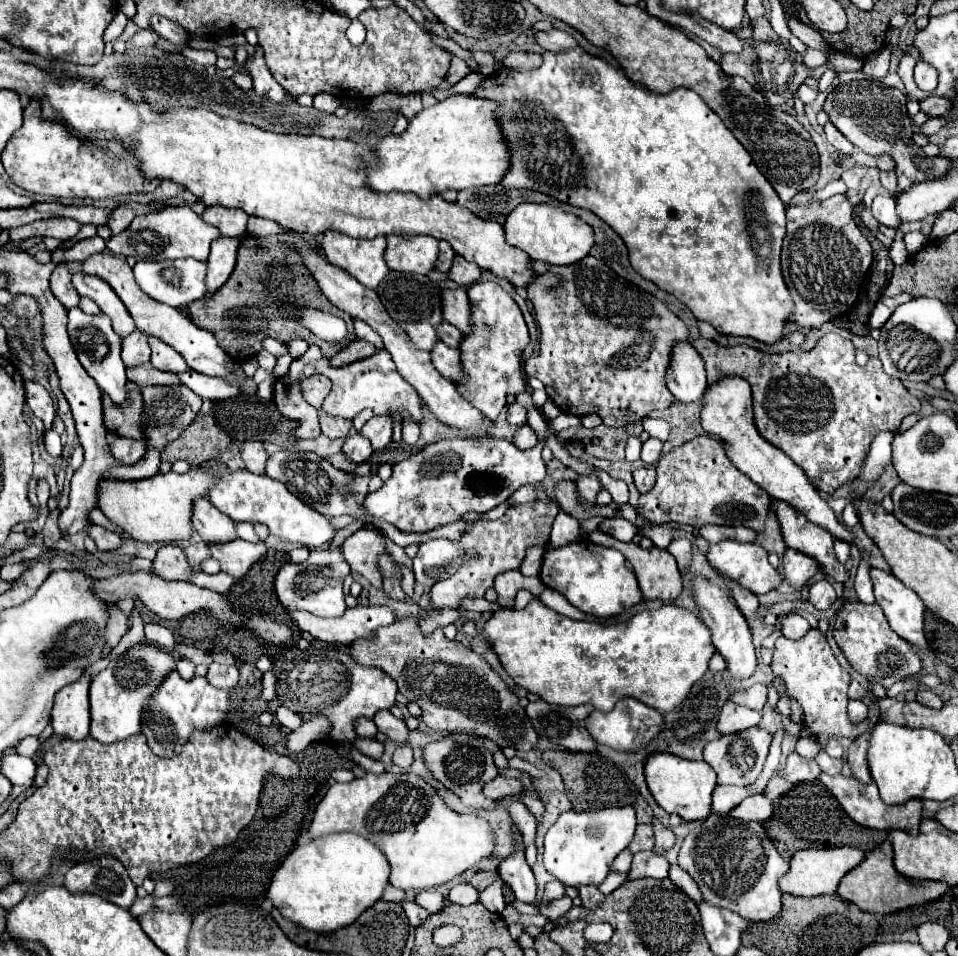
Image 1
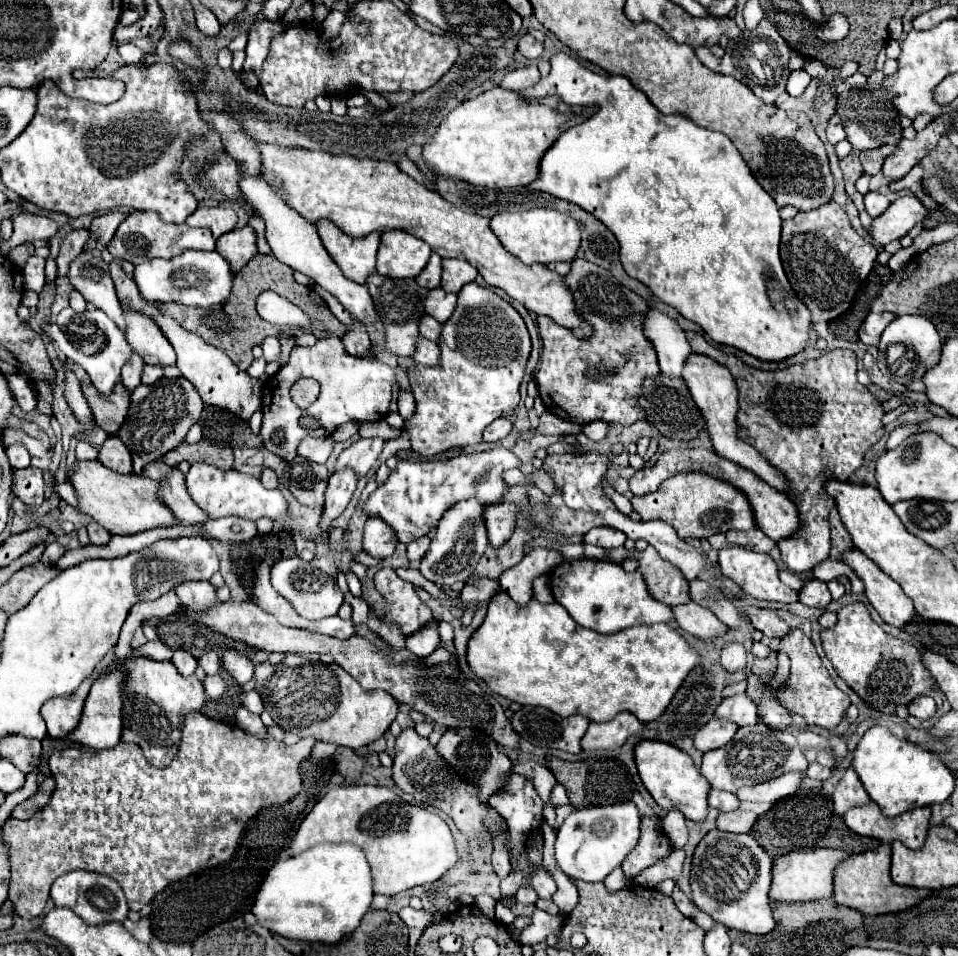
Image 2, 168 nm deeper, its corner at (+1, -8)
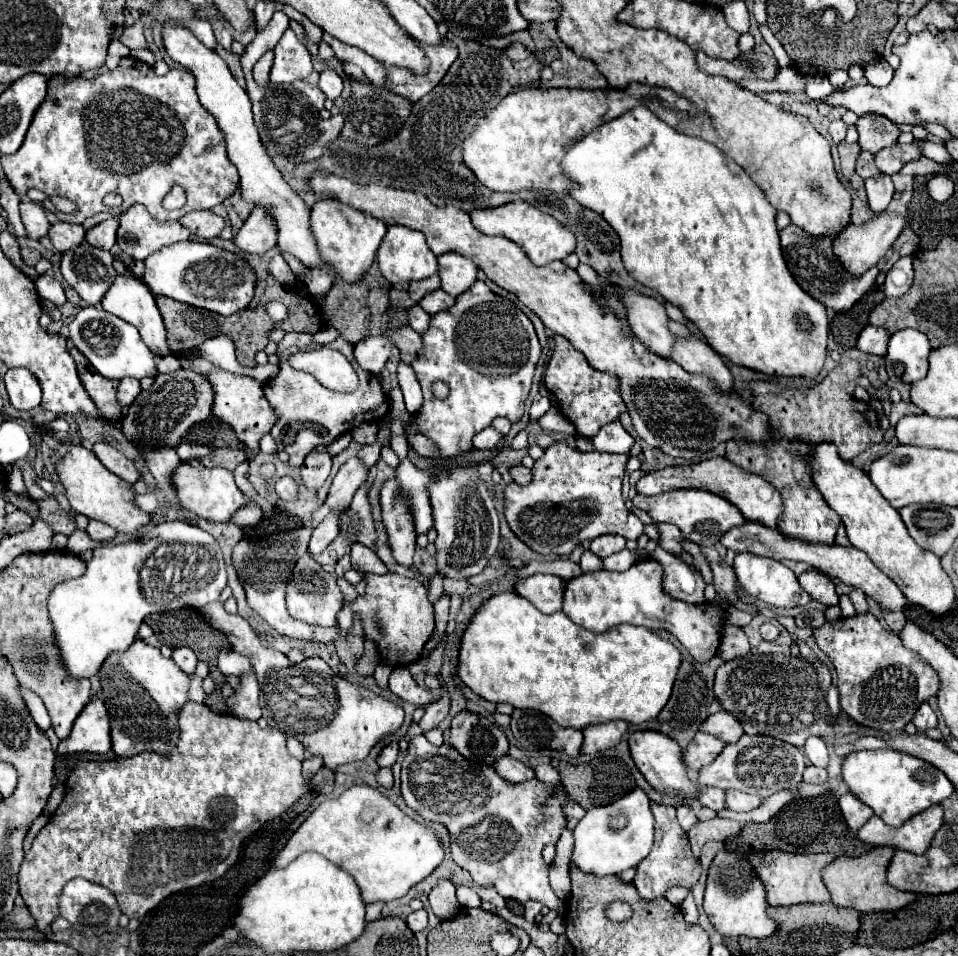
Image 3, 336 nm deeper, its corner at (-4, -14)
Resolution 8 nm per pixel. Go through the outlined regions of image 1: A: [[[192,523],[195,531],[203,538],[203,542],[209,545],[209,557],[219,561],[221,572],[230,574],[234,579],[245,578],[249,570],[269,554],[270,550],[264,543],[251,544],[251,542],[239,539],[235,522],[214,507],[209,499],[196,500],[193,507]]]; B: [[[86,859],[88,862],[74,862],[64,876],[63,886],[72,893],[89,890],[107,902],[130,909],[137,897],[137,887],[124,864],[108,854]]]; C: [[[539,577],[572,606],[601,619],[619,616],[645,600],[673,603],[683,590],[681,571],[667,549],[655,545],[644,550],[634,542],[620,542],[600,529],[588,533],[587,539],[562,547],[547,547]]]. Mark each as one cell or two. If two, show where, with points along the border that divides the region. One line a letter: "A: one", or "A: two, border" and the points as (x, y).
A: two, border (238, 539), (223, 542), (209, 545)
B: one
C: two, border (587, 539), (601, 545), (613, 547), (622, 554), (633, 571), (643, 600)

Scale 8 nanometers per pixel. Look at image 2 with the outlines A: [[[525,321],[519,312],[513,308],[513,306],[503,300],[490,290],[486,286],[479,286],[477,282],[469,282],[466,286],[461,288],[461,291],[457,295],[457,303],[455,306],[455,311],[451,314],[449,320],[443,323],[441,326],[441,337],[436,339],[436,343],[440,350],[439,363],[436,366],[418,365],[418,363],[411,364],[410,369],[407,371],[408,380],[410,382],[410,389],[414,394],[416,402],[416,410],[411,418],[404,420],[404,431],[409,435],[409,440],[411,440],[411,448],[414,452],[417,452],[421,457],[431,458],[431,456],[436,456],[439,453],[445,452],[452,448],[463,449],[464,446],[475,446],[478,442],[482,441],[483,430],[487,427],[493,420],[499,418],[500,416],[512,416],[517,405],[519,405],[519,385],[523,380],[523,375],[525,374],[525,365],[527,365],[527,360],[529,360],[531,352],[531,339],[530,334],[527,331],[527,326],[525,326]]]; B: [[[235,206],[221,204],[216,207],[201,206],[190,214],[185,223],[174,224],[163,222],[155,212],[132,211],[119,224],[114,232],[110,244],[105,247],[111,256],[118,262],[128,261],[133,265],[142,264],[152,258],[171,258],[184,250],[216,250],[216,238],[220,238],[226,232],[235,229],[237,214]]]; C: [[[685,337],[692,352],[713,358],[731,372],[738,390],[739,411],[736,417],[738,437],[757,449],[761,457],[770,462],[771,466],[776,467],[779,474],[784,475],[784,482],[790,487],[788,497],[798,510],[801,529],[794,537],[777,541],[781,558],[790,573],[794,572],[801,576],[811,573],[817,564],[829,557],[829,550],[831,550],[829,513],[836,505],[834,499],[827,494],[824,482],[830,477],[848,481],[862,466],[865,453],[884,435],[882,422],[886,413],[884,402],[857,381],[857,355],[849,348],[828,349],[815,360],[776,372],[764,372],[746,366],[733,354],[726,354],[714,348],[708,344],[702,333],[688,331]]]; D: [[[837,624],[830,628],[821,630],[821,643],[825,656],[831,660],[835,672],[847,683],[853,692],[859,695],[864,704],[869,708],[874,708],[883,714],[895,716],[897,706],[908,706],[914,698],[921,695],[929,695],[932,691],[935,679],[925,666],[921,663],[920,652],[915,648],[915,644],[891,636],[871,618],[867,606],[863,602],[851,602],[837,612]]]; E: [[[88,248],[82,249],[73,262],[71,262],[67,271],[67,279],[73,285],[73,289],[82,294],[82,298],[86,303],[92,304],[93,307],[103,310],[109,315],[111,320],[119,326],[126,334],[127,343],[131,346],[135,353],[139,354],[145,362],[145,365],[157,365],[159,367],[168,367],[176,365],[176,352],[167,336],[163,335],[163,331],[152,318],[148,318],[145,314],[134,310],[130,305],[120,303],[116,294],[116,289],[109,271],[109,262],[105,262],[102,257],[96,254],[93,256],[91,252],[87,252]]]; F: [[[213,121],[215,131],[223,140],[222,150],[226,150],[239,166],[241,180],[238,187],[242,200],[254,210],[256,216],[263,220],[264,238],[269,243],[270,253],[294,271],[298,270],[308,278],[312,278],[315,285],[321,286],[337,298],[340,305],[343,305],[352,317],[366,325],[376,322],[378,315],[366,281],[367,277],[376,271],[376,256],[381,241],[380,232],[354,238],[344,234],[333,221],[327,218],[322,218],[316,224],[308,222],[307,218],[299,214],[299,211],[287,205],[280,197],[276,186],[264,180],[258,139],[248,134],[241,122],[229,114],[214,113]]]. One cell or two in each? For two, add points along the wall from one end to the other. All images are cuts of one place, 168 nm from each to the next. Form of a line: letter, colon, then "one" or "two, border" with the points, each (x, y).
A: one
B: two, border (184, 223), (191, 226), (205, 227), (215, 238)
C: one
D: one
E: two, border (123, 304), (120, 310), (124, 318), (124, 330)
F: two, border (315, 224), (322, 245), (338, 268), (353, 281), (365, 284)

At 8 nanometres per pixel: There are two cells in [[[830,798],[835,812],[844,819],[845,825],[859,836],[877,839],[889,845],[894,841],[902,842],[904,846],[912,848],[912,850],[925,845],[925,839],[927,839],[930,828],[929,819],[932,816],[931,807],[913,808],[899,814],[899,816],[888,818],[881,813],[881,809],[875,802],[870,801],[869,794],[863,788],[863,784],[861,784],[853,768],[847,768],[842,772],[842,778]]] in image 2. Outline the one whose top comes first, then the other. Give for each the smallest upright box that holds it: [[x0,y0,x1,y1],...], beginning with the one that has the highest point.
[[830,768,870,817],[842,801,931,850]]

